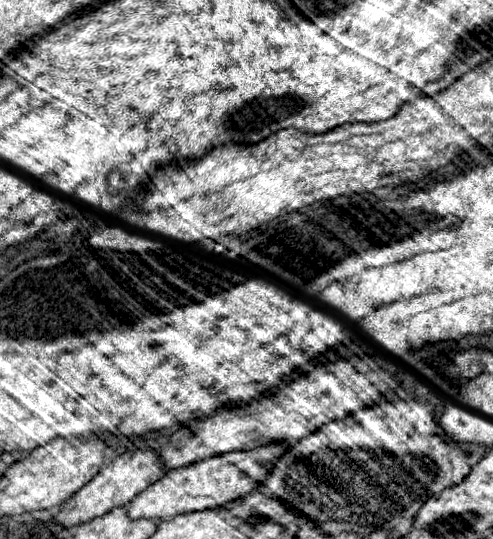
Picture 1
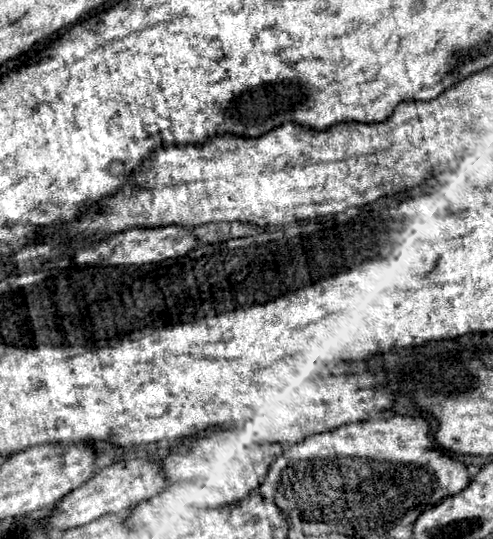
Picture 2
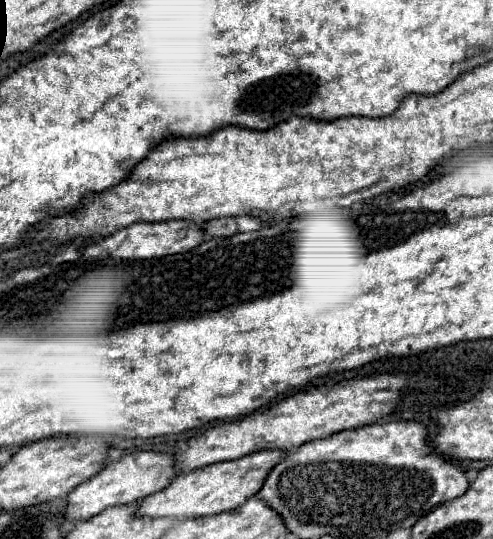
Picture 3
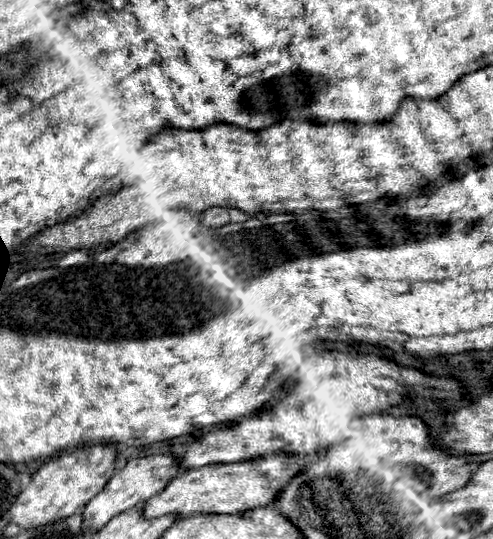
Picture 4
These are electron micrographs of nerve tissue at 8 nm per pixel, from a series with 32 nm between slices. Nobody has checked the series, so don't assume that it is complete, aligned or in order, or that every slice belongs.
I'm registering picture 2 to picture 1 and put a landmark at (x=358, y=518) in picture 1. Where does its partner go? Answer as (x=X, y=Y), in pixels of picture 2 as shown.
(x=347, y=522)

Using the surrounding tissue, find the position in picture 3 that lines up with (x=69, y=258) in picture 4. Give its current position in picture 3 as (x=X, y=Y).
(x=62, y=254)

